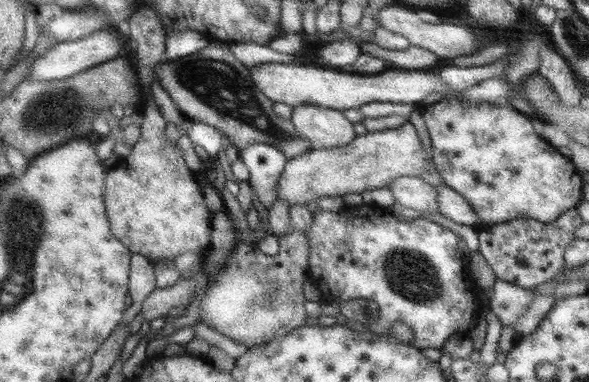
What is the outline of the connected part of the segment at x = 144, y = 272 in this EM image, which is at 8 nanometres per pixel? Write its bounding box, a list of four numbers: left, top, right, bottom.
[119,253,158,324]

